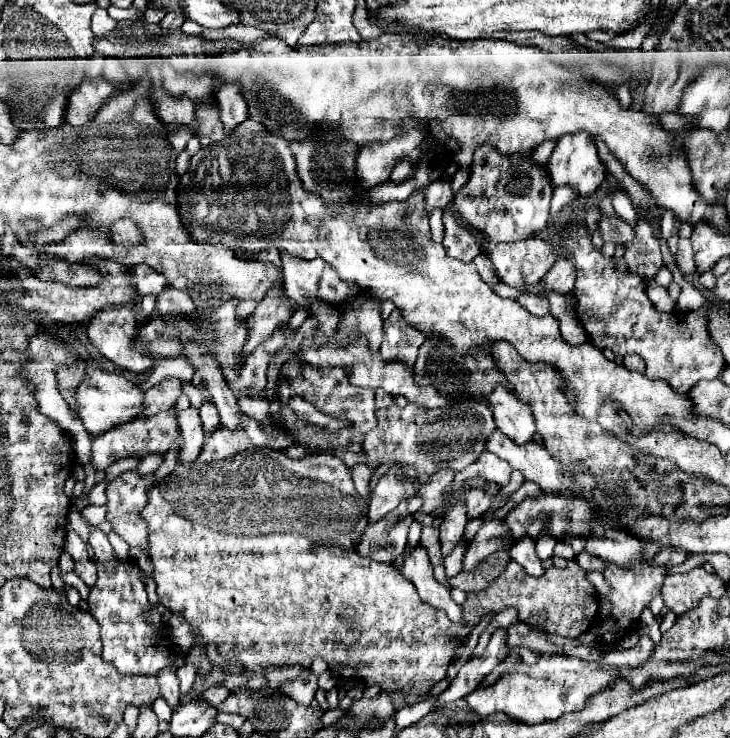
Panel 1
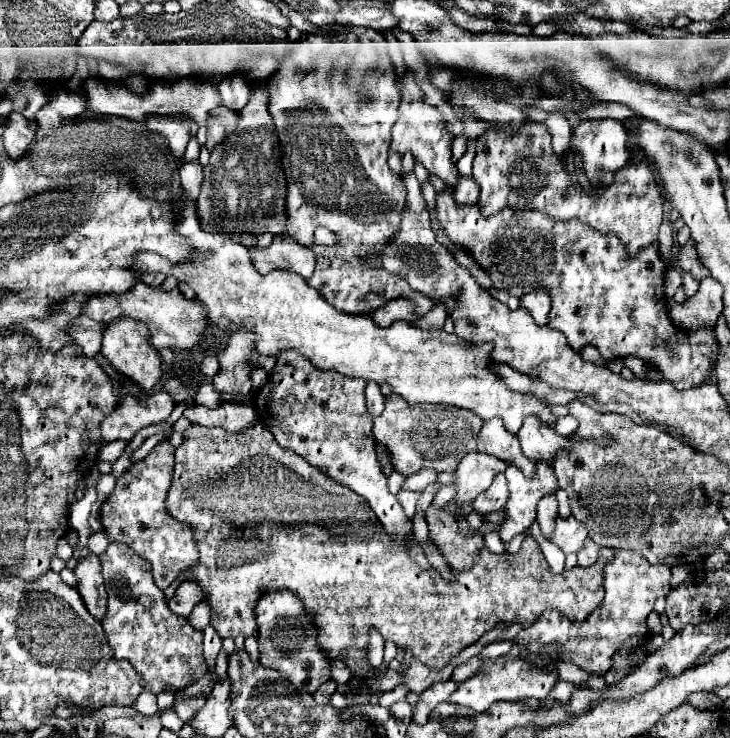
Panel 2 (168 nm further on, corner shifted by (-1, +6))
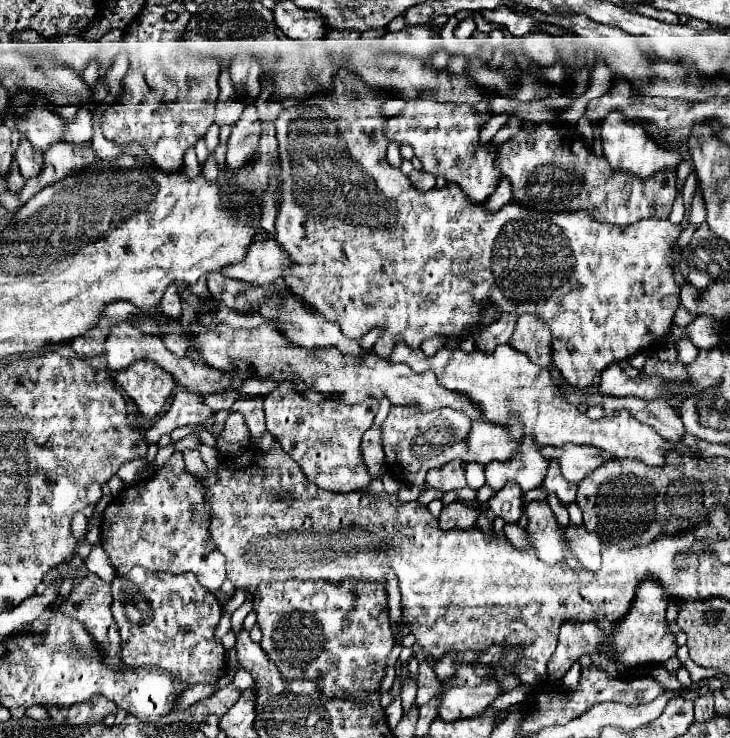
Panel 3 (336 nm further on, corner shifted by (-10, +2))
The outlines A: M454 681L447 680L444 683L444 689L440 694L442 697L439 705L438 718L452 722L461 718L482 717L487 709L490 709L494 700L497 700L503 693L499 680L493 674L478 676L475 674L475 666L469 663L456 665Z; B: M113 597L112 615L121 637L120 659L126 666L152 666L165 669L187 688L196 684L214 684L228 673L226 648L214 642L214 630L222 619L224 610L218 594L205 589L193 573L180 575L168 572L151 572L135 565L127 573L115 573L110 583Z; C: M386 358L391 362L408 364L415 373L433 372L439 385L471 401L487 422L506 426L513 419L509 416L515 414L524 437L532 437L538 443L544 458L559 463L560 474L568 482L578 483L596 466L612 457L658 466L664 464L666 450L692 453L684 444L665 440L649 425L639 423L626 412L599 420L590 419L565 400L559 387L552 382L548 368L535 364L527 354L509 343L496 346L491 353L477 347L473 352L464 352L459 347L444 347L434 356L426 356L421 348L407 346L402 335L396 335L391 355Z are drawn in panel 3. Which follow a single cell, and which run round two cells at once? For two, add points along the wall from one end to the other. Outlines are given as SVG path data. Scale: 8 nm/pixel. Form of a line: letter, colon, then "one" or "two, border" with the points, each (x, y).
A: one
B: one
C: two, border (540, 447), (542, 445), (592, 444), (600, 449), (605, 449), (612, 456)

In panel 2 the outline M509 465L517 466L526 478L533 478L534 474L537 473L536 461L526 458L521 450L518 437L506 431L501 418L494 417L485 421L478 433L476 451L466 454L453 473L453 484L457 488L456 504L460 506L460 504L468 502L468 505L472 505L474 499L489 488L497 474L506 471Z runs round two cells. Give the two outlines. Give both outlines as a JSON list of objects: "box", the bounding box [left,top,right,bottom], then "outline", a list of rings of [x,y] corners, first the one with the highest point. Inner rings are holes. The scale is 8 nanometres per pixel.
[{"box":[476,417,537,478],"outline":[[[494,417],[484,422],[478,433],[476,451],[482,451],[509,465],[517,466],[526,478],[533,478],[537,473],[536,461],[526,458],[518,437],[506,431],[501,418]]]},{"box":[453,451,509,506],"outline":[[[482,451],[466,454],[453,473],[453,484],[457,488],[456,504],[460,506],[468,502],[472,505],[474,499],[489,488],[497,474],[506,471],[507,467],[509,463]]]}]

